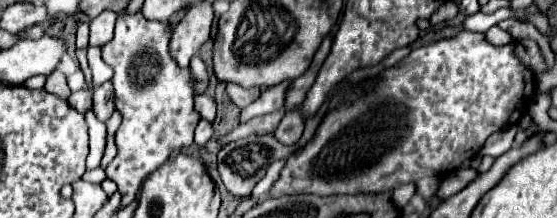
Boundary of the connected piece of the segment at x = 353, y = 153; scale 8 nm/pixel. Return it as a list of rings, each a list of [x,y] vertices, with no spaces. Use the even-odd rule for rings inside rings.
[[[459,31],[457,35],[453,37],[447,37],[447,39],[441,39],[441,41],[435,41],[435,43],[429,43],[429,45],[423,45],[423,47],[417,47],[413,49],[399,65],[397,65],[397,73],[395,73],[395,67],[391,69],[385,69],[381,75],[379,75],[379,87],[375,85],[373,91],[365,93],[359,101],[351,103],[351,105],[341,105],[333,111],[329,111],[313,141],[309,141],[303,149],[297,151],[297,155],[291,155],[281,171],[281,177],[279,181],[273,185],[271,189],[271,197],[279,197],[281,193],[319,193],[319,195],[339,195],[339,193],[357,193],[357,191],[365,191],[365,193],[381,193],[381,191],[387,191],[395,185],[395,181],[401,181],[401,183],[409,183],[413,181],[417,185],[417,193],[423,197],[423,199],[429,199],[437,187],[439,187],[439,177],[461,167],[465,161],[473,159],[481,147],[485,145],[487,137],[495,131],[501,131],[501,129],[507,129],[507,127],[513,127],[529,109],[529,105],[533,103],[535,99],[535,77],[533,77],[533,71],[515,55],[515,45],[513,43],[507,43],[503,47],[497,47],[497,45],[491,45],[485,37],[485,33],[473,33],[473,31]]]

